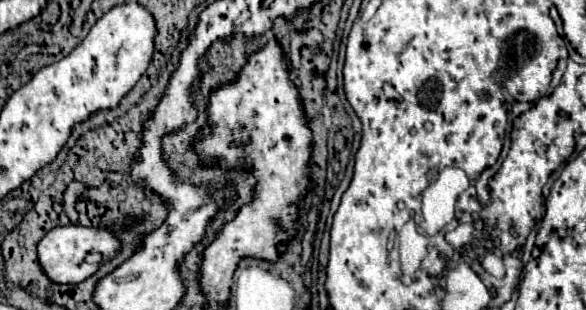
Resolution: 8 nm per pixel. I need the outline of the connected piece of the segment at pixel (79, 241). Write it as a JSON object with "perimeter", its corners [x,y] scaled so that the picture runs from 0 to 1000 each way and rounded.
{"perimeter":[[[99,729],[85,742],[65,787],[65,839],[75,865],[75,884],[96,916],[133,916],[157,890],[171,852],[201,819],[205,781],[184,742],[164,742],[147,729]]]}

